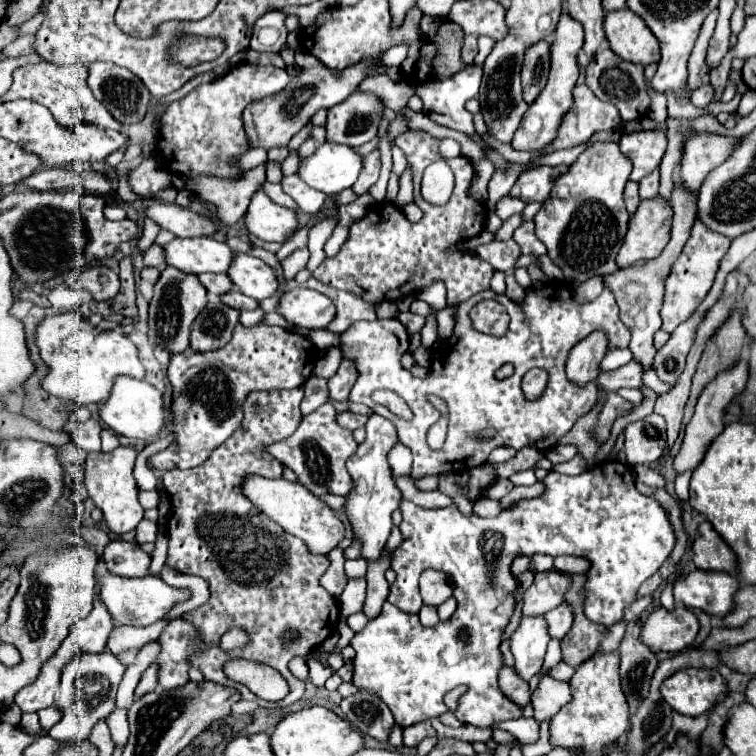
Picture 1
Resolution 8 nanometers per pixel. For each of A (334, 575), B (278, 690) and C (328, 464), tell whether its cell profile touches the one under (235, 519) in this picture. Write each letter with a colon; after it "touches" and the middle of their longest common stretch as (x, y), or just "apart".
A: touches (322, 575)
B: touches (248, 687)
C: touches (280, 441)

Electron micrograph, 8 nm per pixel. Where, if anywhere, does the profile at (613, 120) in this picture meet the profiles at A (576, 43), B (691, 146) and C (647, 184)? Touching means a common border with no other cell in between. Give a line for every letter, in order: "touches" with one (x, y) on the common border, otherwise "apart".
A: touches (562, 119)
B: apart
C: apart

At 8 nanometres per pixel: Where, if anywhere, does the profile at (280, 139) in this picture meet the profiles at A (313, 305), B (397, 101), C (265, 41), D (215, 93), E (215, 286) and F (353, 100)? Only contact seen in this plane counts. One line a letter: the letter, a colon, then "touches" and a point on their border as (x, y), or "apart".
A: apart
B: touches (360, 83)
C: apart
D: touches (256, 101)
E: apart
F: touches (342, 100)

